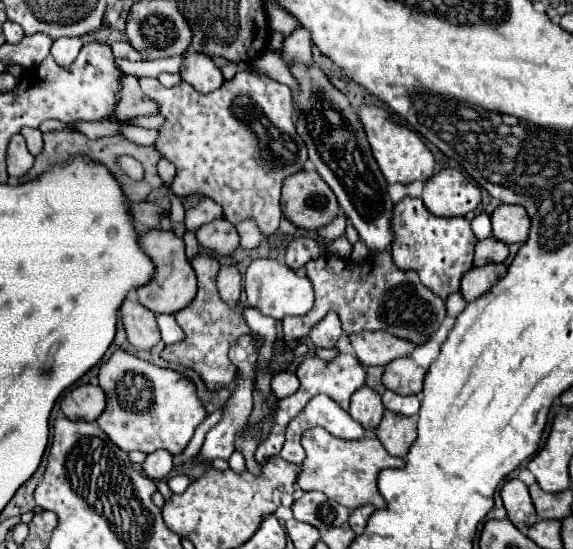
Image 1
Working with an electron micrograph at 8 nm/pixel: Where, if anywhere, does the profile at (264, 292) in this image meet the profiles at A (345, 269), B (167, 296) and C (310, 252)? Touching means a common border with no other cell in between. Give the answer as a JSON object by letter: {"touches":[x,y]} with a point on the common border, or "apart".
{"A":{"touches":[313,303]},"B":"apart","C":{"touches":[288,265]}}

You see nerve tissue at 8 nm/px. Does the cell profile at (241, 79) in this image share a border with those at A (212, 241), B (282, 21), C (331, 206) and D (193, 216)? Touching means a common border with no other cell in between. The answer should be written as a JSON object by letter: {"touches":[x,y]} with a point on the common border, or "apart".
{"A":{"touches":[229,221]},"B":"apart","C":{"touches":[283,186]},"D":{"touches":[215,202]}}

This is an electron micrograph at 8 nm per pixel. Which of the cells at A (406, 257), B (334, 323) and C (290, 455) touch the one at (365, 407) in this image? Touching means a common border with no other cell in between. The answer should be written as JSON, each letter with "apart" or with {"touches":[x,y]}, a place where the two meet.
{"A":"apart","B":"apart","C":{"touches":[356,421]}}

